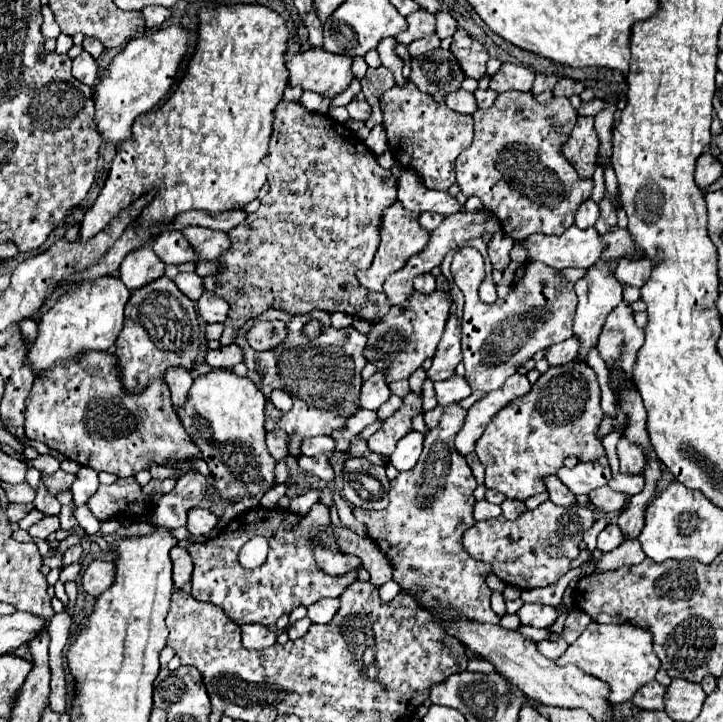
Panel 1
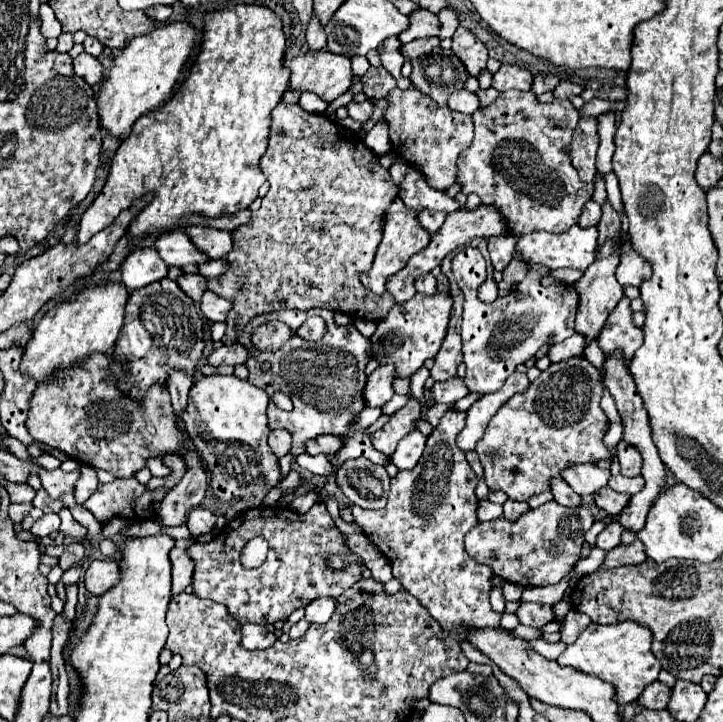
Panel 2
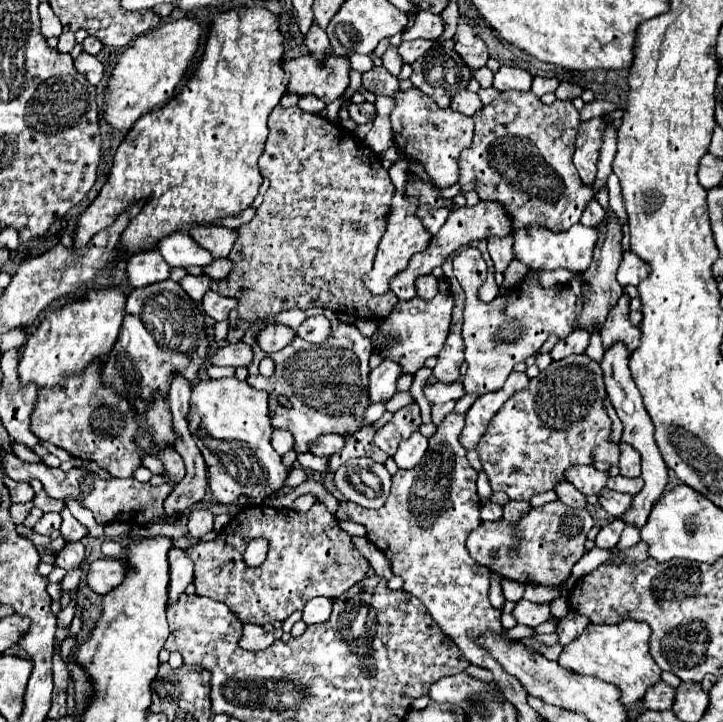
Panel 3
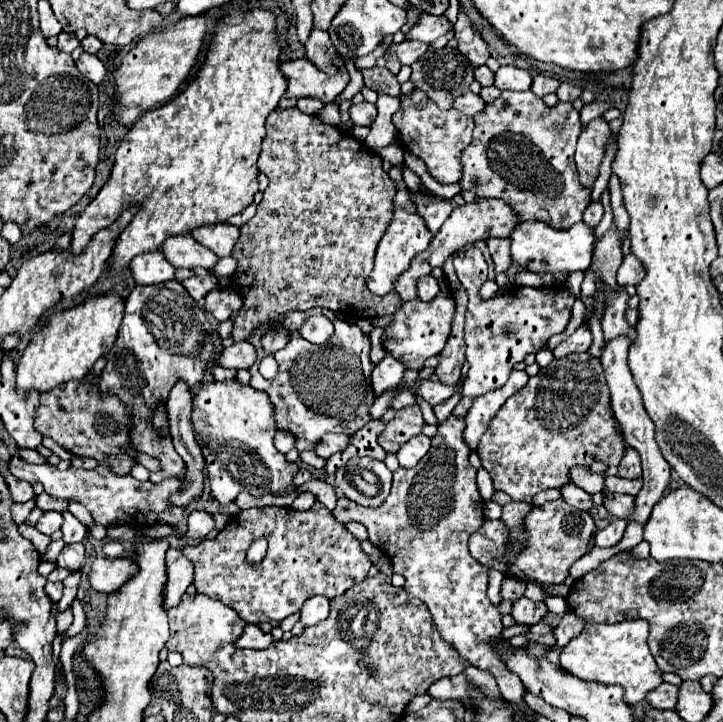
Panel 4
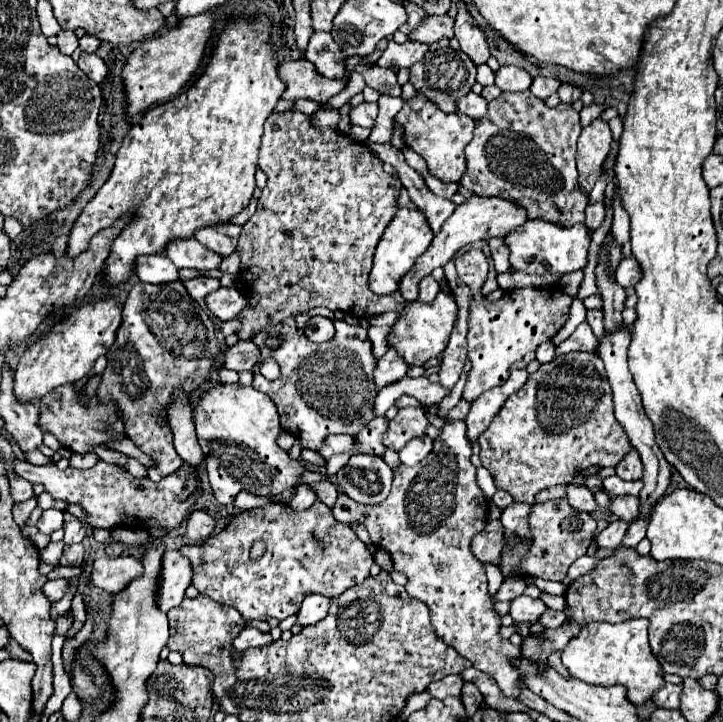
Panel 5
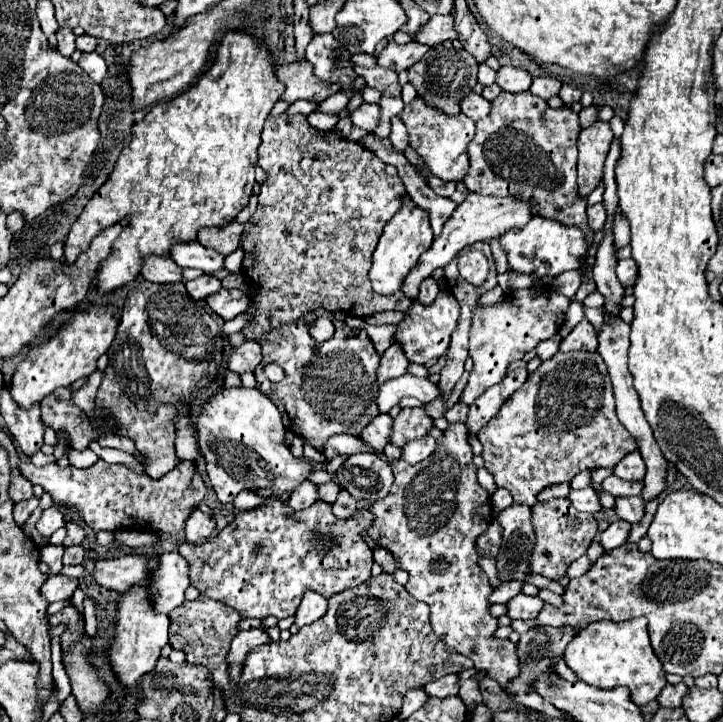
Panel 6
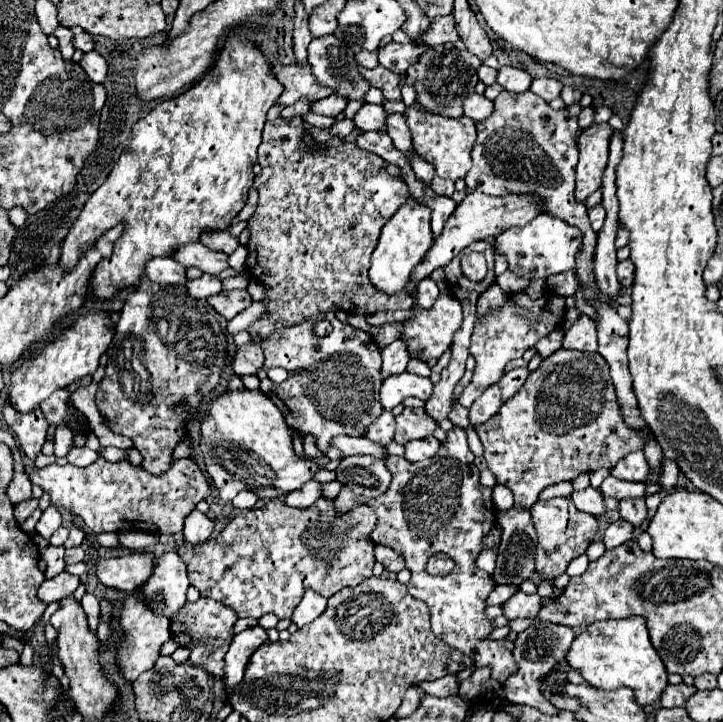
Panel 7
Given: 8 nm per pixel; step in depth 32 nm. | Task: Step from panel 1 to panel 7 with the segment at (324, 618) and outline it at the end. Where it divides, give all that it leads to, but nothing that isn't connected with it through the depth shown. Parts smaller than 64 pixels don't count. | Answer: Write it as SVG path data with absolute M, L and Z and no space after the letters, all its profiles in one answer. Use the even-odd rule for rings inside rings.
M308 590L302 598L302 602L298 604L298 608L294 610L294 616L292 616L292 622L302 628L306 624L310 624L312 620L316 620L322 612L326 610L326 598Z

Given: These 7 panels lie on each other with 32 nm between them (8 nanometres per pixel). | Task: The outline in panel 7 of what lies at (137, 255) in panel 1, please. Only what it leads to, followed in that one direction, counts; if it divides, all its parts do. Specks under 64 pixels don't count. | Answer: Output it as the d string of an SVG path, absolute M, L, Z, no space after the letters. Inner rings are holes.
M152 258L148 260L144 274L160 284L160 286L168 286L168 284L186 284L186 276L184 276L184 268L172 260L172 258Z

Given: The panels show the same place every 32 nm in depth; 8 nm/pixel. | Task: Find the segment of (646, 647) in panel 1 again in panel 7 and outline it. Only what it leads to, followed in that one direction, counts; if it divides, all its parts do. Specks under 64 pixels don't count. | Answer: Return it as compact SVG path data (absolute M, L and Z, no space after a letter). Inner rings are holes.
M640 616L590 624L580 636L576 636L572 648L568 648L566 662L592 686L600 686L604 690L618 690L620 686L632 688L634 700L640 706L648 706L658 700L662 690L668 686L668 672L660 656L654 652L646 622Z

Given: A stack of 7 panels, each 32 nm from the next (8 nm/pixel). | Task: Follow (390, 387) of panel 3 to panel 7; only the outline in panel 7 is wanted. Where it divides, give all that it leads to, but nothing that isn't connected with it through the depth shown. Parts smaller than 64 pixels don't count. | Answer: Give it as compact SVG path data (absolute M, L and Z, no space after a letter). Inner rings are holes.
M396 340L390 346L386 346L382 350L382 370L380 370L382 380L388 376L396 376L396 374L404 372L408 360L410 360L410 356L408 356L406 344L402 340Z

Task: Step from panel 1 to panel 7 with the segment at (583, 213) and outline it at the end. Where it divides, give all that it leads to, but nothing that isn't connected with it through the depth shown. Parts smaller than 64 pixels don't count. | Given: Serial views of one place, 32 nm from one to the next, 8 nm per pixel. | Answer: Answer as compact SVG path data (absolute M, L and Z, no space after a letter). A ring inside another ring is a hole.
M598 204L598 206L594 206L594 208L588 208L588 218L590 218L592 230L594 230L594 232L600 232L600 228L604 226L604 218L606 218L604 206Z

